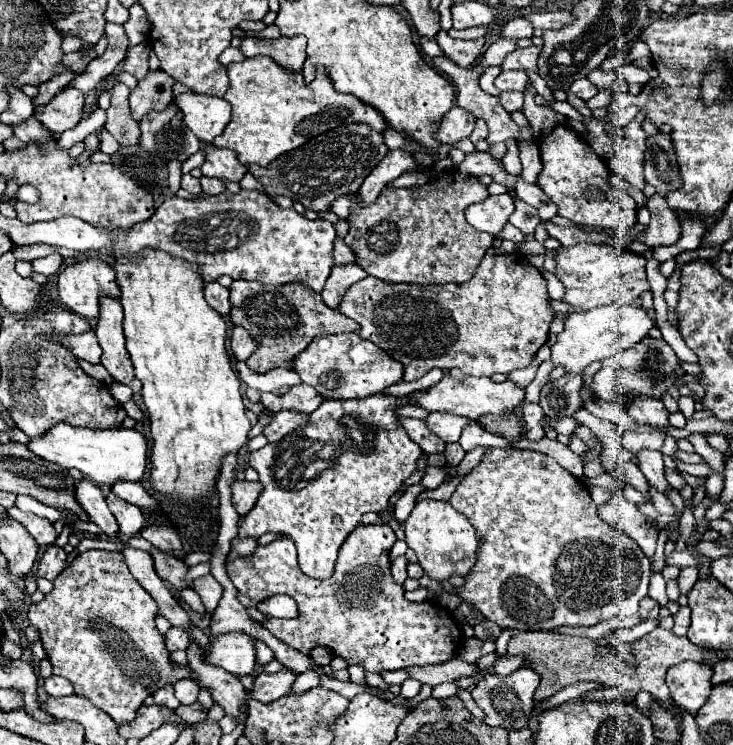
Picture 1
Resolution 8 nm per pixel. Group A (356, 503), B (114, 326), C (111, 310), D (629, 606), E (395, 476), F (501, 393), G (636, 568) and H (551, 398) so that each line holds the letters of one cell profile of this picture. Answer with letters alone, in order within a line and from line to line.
A E
B C
D G
F
H

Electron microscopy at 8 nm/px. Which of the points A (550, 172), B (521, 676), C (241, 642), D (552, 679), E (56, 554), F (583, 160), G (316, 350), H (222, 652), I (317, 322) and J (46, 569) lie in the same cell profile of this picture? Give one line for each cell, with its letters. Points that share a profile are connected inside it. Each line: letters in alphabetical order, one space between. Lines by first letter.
A F
B
C H
D
E J
G
I

